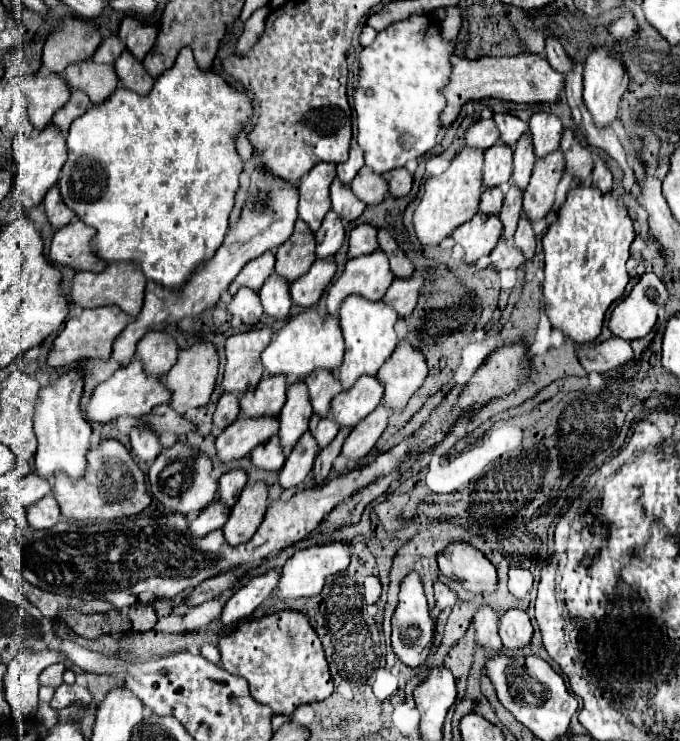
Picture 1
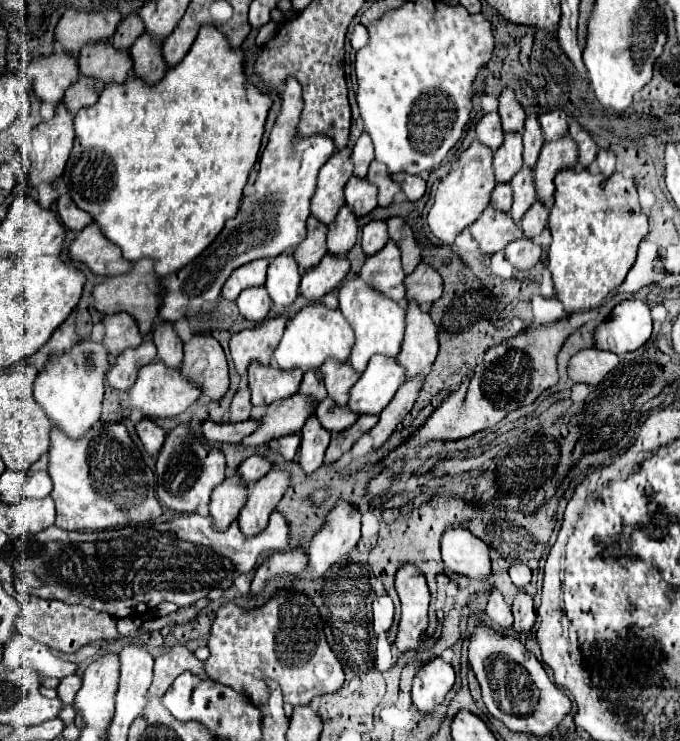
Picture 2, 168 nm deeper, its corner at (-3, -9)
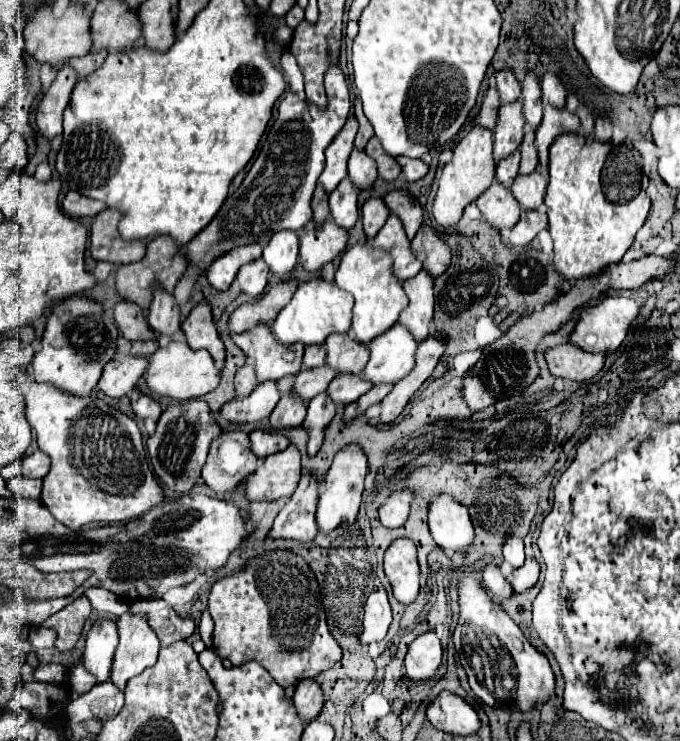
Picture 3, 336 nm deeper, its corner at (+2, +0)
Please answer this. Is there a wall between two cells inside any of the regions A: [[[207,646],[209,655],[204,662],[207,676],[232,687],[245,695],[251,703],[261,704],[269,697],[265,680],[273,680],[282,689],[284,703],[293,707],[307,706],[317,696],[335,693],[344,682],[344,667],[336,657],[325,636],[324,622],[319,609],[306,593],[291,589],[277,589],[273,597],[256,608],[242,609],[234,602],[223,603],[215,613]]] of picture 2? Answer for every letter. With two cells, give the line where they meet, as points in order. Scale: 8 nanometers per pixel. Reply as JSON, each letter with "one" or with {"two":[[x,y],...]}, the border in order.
{"A":"one"}

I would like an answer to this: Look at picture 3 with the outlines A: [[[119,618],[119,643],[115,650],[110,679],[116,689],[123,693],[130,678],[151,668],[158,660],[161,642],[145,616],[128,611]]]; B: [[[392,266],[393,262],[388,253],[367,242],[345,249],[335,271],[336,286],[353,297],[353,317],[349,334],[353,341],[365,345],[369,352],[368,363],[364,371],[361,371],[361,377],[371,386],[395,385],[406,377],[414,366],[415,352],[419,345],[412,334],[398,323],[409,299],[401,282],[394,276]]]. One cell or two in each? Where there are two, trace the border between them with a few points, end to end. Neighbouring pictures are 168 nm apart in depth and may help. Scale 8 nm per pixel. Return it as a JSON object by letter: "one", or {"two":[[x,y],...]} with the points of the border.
{"A":"one","B":{"two":[[397,324],[374,337],[365,345]]}}

